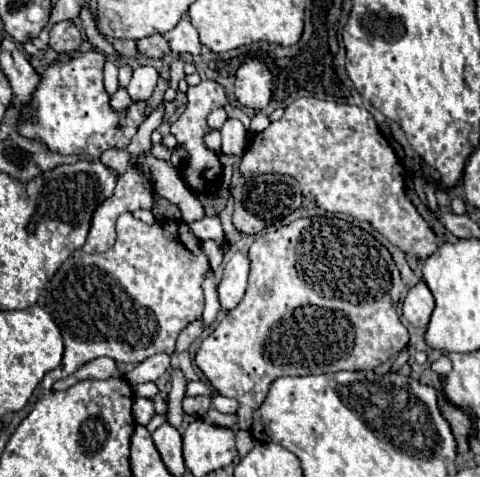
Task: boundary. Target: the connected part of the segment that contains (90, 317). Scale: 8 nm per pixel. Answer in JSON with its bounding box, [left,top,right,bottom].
[41,213,209,391]

